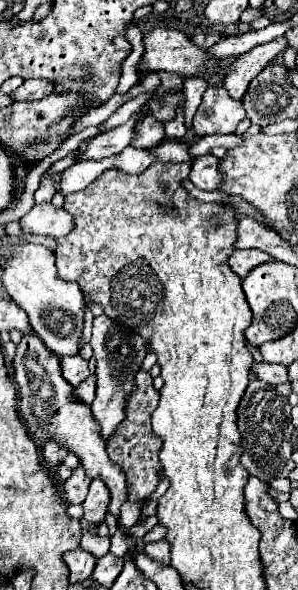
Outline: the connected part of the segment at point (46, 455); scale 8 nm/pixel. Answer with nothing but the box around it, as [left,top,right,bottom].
[42,440,68,468]

